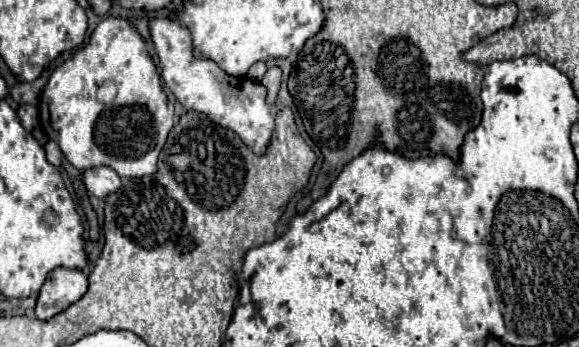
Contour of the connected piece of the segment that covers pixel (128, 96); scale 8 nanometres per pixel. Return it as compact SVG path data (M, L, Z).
M106 17L94 29L90 43L74 53L64 65L60 65L48 79L40 97L40 125L48 139L60 145L64 157L76 169L88 167L112 167L120 177L142 177L156 173L158 155L172 129L174 105L170 105L160 75L152 57L148 55L142 37L128 25L126 19Z

